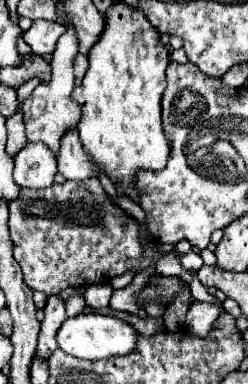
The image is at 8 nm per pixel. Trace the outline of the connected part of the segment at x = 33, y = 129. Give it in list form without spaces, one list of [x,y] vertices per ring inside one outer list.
[[[69,27],[65,31],[65,35],[59,37],[57,47],[53,51],[53,61],[51,61],[51,81],[45,85],[41,83],[21,105],[21,113],[23,113],[23,123],[27,127],[27,139],[31,143],[45,143],[49,145],[49,149],[57,155],[61,137],[65,133],[69,133],[69,129],[77,129],[77,121],[81,119],[81,107],[77,105],[77,101],[71,99],[71,91],[73,91],[73,83],[75,83],[75,75],[73,75],[73,59],[77,55],[77,37],[73,33],[73,29]]]

